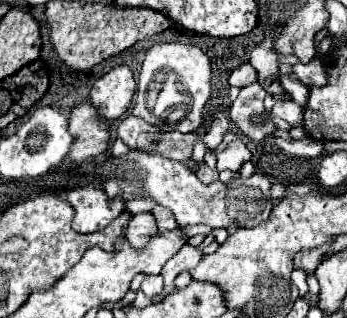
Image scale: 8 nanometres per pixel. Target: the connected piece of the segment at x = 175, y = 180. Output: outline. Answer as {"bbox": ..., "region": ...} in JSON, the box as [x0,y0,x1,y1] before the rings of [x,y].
{"bbox":[62,150,274,228],"region":[[[128,150],[124,156],[112,156],[112,152],[104,152],[82,164],[62,162],[62,170],[66,176],[64,190],[102,184],[102,190],[110,198],[120,196],[124,202],[130,198],[150,198],[156,204],[168,208],[180,228],[192,224],[206,224],[210,228],[226,228],[230,224],[236,224],[240,228],[250,228],[262,224],[270,216],[274,206],[270,198],[272,178],[266,174],[254,174],[248,180],[236,178],[230,180],[230,184],[214,182],[210,186],[204,186],[198,176],[186,168],[184,162],[174,162],[150,152]]]}

